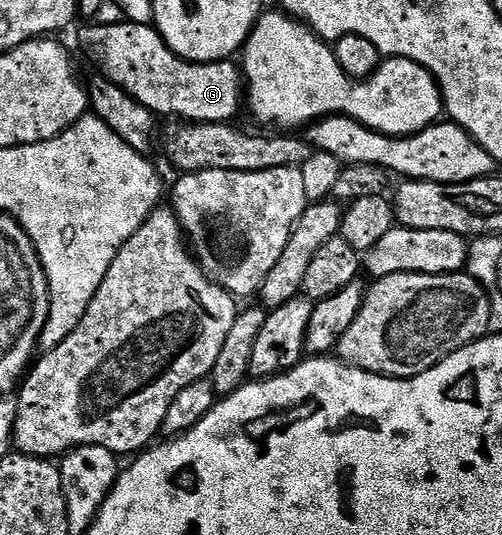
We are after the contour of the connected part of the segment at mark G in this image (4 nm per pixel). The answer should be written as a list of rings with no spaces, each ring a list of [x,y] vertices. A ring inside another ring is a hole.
[[[120,22],[110,27],[85,27],[81,31],[81,47],[91,58],[97,59],[102,76],[108,77],[158,116],[178,115],[178,120],[194,123],[232,120],[241,103],[242,79],[239,71],[237,76],[232,62],[191,63],[179,58],[161,38],[160,31],[152,26]]]

